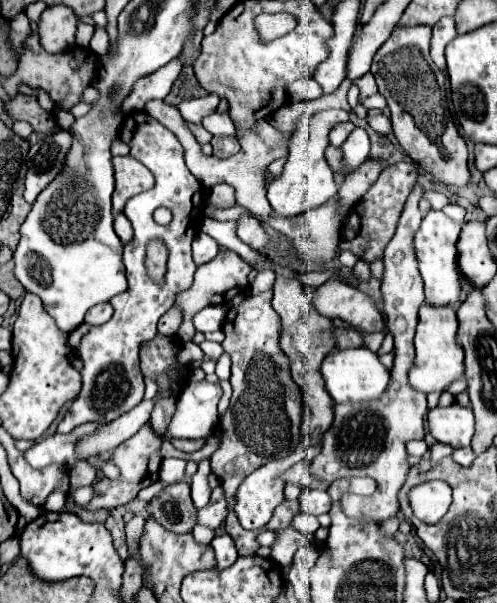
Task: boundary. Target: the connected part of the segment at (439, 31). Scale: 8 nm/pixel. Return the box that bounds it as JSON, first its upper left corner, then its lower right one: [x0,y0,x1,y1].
[431,18,457,72]

